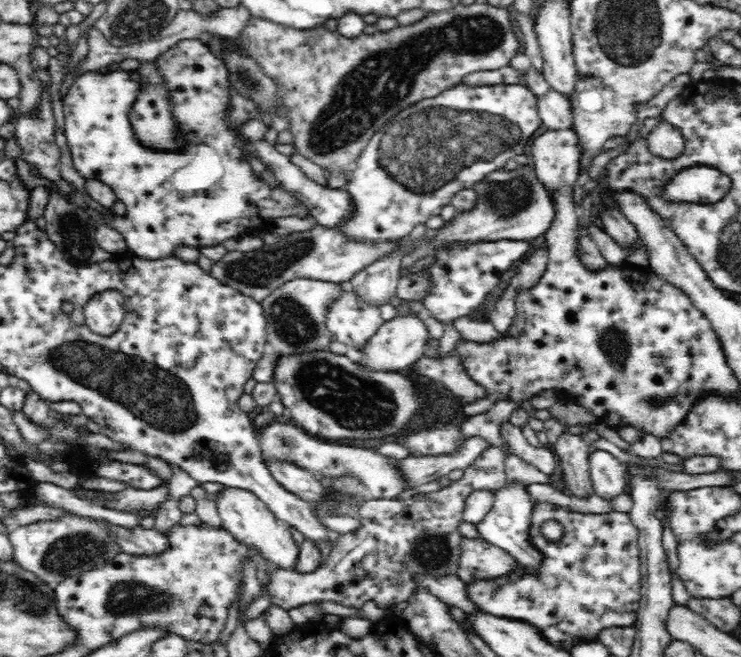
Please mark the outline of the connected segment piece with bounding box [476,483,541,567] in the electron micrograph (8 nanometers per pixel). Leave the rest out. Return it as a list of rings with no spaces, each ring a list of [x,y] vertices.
[[[507,483],[496,492],[496,497],[496,507],[480,522],[476,523],[478,536],[482,540],[510,553],[517,563],[526,565],[526,567],[537,567],[541,556],[527,542],[529,539],[527,538],[527,528],[531,525],[529,512],[533,505],[532,497],[525,491],[525,486],[520,483]]]

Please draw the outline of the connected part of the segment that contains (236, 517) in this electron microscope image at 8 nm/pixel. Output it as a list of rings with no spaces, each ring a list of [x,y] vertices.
[[[224,485],[224,488],[215,494],[215,505],[221,524],[236,536],[236,539],[250,545],[256,545],[259,558],[264,558],[278,568],[293,570],[299,547],[292,538],[288,524],[268,508],[268,505],[256,496],[256,493],[234,485]]]

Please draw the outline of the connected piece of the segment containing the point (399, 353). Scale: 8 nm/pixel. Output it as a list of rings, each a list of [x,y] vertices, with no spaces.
[[[412,313],[396,316],[392,320],[384,321],[365,340],[360,348],[360,358],[356,362],[357,366],[363,370],[374,372],[394,372],[408,368],[418,357],[424,355],[426,344],[430,339],[430,334],[423,321]]]

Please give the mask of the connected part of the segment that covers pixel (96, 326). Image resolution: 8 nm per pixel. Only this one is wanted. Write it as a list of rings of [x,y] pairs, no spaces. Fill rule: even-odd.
[[[116,289],[92,295],[83,308],[85,323],[98,336],[113,336],[118,332],[126,311],[122,293]]]

